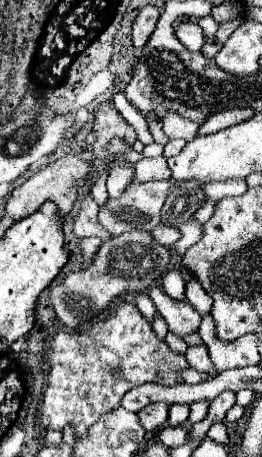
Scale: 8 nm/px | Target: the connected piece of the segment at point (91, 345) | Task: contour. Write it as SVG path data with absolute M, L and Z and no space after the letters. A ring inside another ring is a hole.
M126 301L114 307L106 319L96 319L92 329L50 329L48 333L50 373L48 387L40 405L40 425L56 431L74 425L76 437L82 437L88 427L98 421L98 415L116 409L128 389L144 383L180 383L180 371L188 369L184 355L172 353L164 341L158 341L152 325L134 305ZM112 369L120 369L122 377L114 377Z

